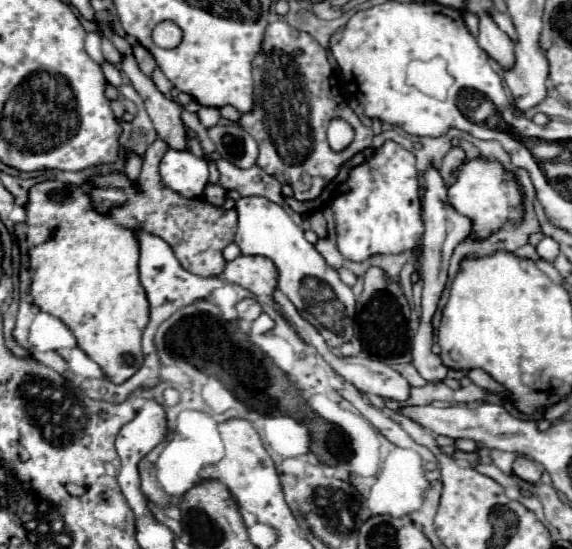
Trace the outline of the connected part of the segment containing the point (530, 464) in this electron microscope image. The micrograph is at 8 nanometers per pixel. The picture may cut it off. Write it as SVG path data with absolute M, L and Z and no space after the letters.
M519 456L515 462L513 462L513 474L519 476L521 480L529 482L529 484L535 484L539 478L541 478L541 464L525 458L525 456Z

